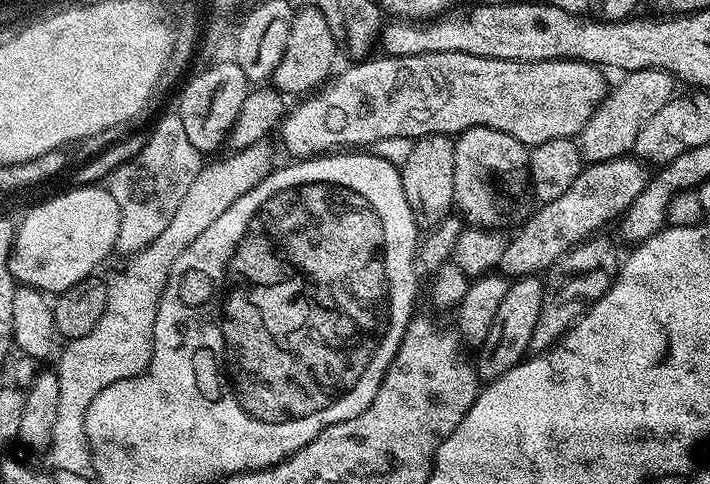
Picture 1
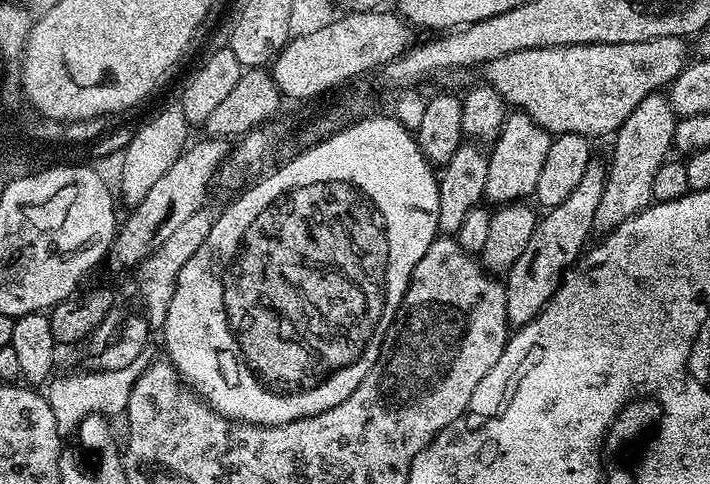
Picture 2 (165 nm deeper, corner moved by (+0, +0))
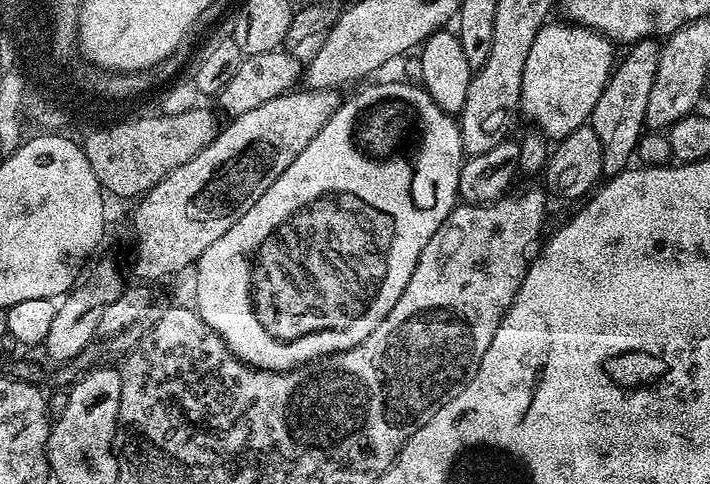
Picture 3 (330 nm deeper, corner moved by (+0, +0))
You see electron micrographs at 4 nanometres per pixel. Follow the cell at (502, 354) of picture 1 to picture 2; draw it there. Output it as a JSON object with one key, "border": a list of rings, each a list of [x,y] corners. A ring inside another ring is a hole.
{"border":[[[594,158],[586,166],[586,174],[582,174],[582,179],[578,181],[578,186],[574,186],[570,198],[547,209],[537,219],[536,229],[534,234],[530,234],[526,250],[522,250],[518,262],[514,262],[514,266],[510,266],[506,273],[506,318],[513,329],[529,324],[548,305],[550,298],[560,289],[564,273],[585,251],[589,243],[588,235],[593,235],[594,232],[594,210],[598,210],[598,202],[602,202],[602,190],[607,177],[607,167]]]}

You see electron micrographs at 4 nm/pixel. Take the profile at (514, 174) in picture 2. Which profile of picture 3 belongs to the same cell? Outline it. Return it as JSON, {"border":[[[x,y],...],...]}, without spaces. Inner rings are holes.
{"border":[[[546,22],[538,30],[538,34],[534,34],[534,43],[530,45],[530,54],[526,54],[526,66],[522,70],[522,86],[520,90],[520,112],[529,120],[529,125],[535,126],[539,131],[543,132],[548,137],[549,141],[559,142],[563,136],[570,134],[574,130],[585,127],[589,123],[594,106],[598,106],[598,98],[602,98],[602,90],[608,84],[609,78],[612,77],[612,70],[618,60],[618,52],[614,49],[613,41],[609,40],[607,36],[602,35],[601,32],[596,32],[593,28],[584,28],[580,24],[571,22],[563,22],[564,24],[552,24],[553,22]]]}

